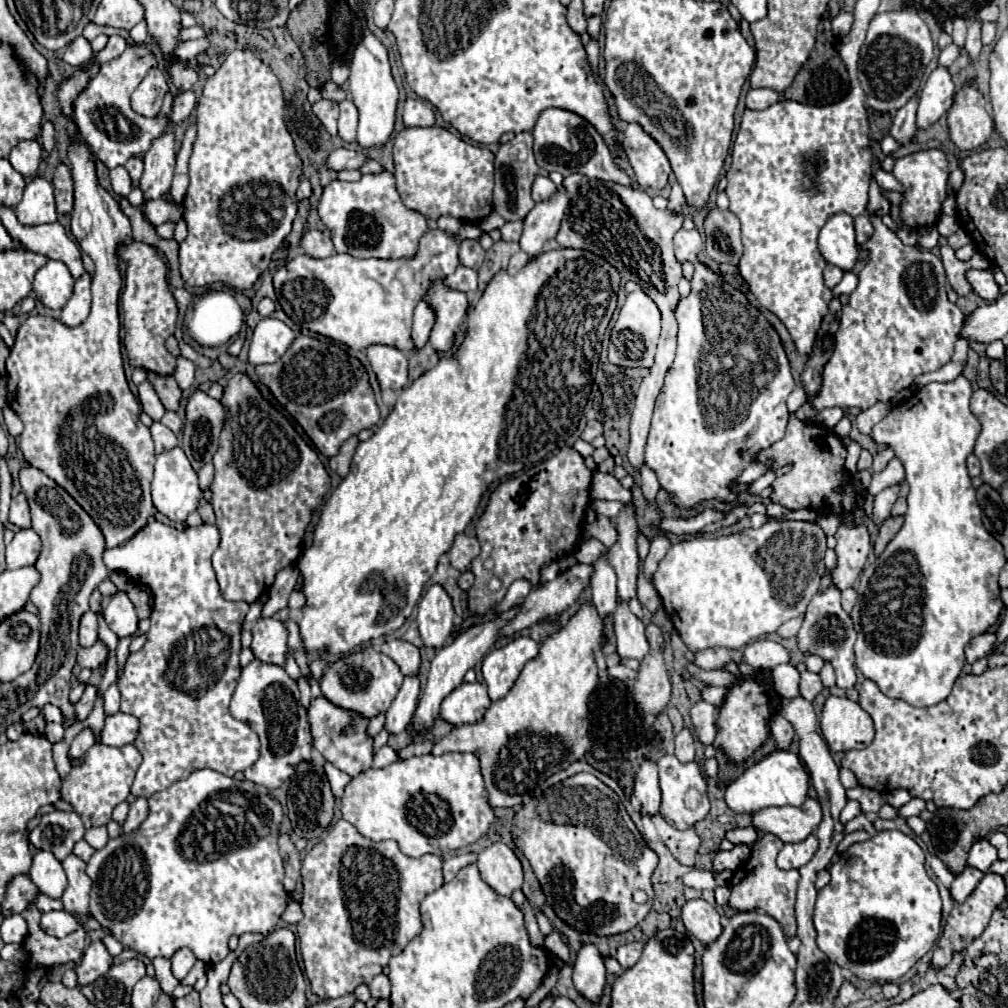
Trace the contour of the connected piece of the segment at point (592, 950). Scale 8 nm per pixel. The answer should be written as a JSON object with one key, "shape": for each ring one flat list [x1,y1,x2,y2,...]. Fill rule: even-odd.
{"shape":[[587,944,579,950,573,972,573,984,575,990,589,1002,597,1004,601,1000,605,990,605,964,597,946]]}

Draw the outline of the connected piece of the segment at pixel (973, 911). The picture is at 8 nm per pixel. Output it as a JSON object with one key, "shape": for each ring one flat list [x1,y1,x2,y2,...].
{"shape":[[993,872,985,874,985,878,979,882,979,886,977,886,975,892,967,898,967,902,955,904,953,910,951,910,951,914,947,916,943,934,941,934,939,942,937,942,937,948,933,950,933,960,931,960,931,964,933,964,935,968,945,968,945,966,951,962,951,958,953,958,955,952,965,950,975,938,979,938,979,936,983,934,983,930,985,930,985,926,987,926,987,922,989,922,989,918,991,918,991,914,993,914,993,910,1003,902,1005,894,1007,894,1007,888,1005,888,1003,876,993,874]]}

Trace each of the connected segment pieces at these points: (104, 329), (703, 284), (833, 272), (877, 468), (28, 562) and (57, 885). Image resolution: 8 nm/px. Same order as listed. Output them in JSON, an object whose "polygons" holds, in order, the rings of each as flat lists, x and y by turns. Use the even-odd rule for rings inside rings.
{"polygons":[[[73,138,73,142,67,148,67,154,69,154,69,166,75,186,71,232,77,238,81,250,87,252,95,262,95,274,91,276,93,306,89,318,75,328,67,328,49,316,29,316,21,324,15,338,15,346,11,348,11,354,7,358,7,374,9,374,7,402,23,420,25,426,19,436,19,448,23,452,23,458,31,466,43,470,51,480,55,480,75,498,75,502,101,528,107,542,105,546,109,548,109,540,129,540,131,536,135,536,147,524,147,518,153,516,155,512,149,492,153,468,145,464,135,434,141,414,141,404,137,402,125,380,122,344,119,338,117,302,123,286,119,272,119,260,121,260,119,248,129,246,133,238,127,216,121,212,115,198,97,180,91,148,85,142]],[[699,262,691,278,691,294,679,300,675,316,679,322,677,356,665,374,665,384,655,402,645,448,645,466,655,472,661,488,671,496,677,508,691,510,703,500,735,502,741,472,753,462,757,452,785,436,789,422,785,400,795,388,789,360,777,332,765,316,747,302,745,294],[701,354,719,354,719,358,711,358,709,364,701,360]],[[827,264,825,272,823,272,823,278,825,278,825,286,827,286,827,288,835,288,835,286,839,284,839,280,843,278,843,270,839,270,837,266]],[[883,448,883,450,875,456,875,460,873,460,873,472,881,472,881,470,885,470,891,458,893,458,893,452,891,452,889,448]],[[19,530,7,546,7,568,33,566,41,552,41,538,33,530]],[[39,850,33,856,29,878,49,898,61,898,63,890,67,888,67,878,65,878,63,866,51,852]]]}

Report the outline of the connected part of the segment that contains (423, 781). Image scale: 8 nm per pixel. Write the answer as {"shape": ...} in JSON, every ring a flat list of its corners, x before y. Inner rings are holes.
{"shape":[[449,752,443,756,415,756,409,760,397,760,381,770,367,770,353,778,343,794,341,806,343,818,351,822,365,838,373,842,397,840,399,848,407,856,423,856,423,854,447,854,459,848,465,848,479,840,493,822,493,810,487,802,487,790,483,786,483,776,479,774,479,760,475,754]]}

